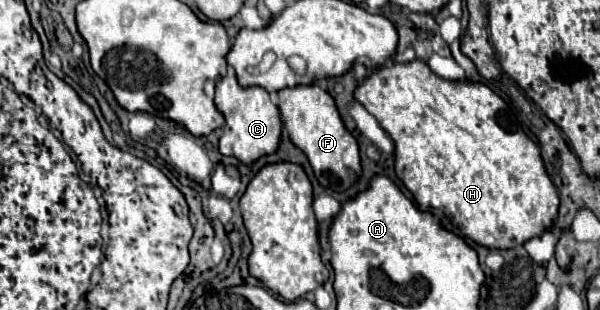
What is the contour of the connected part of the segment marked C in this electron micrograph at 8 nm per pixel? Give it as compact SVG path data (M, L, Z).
M228 69L228 75L216 85L216 107L224 115L226 123L220 137L220 153L236 157L244 165L252 165L262 155L272 155L278 149L282 135L282 119L278 107L272 103L268 91L262 87L240 87L234 75L234 69Z

